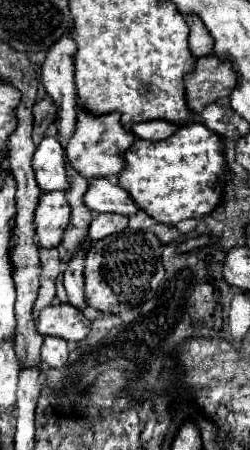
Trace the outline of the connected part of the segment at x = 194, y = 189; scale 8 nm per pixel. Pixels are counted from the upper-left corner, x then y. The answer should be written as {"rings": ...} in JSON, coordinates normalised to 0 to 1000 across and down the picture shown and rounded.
{"rings":[[[660,267],[532,276],[524,293],[572,311],[540,311],[500,338],[500,364],[476,382],[476,413],[516,427],[524,444],[540,444],[588,480],[676,502],[700,502],[740,484],[844,476],[884,453],[908,387],[892,316],[860,293],[820,284],[804,271],[708,284],[716,280]]]}

